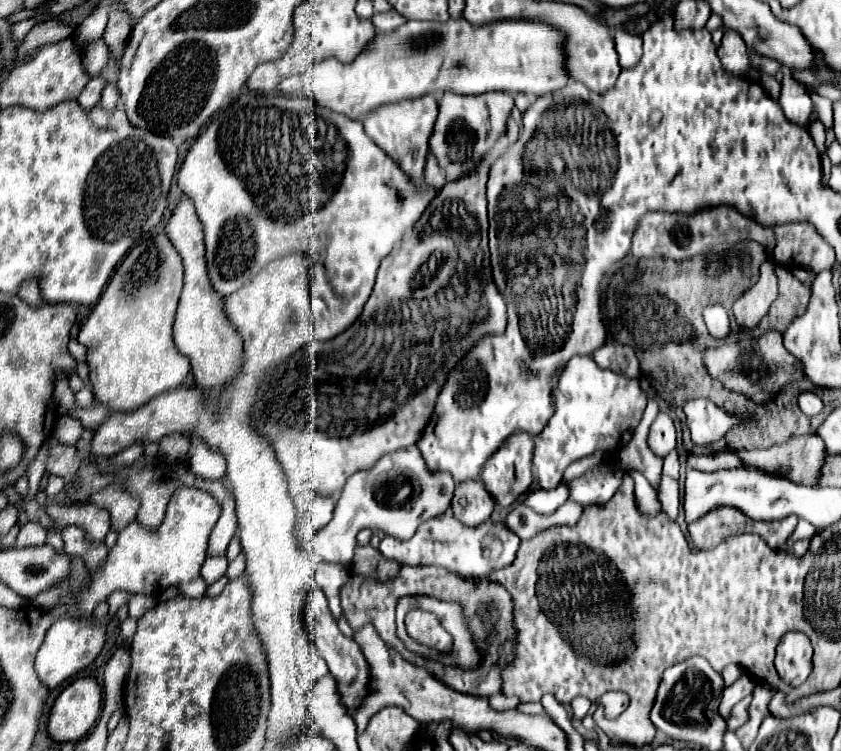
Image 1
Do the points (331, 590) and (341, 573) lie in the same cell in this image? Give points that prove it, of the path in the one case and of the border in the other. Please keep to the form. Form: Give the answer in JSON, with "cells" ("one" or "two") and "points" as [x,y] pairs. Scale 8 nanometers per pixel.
{"cells":"one","points":[[333,582]]}

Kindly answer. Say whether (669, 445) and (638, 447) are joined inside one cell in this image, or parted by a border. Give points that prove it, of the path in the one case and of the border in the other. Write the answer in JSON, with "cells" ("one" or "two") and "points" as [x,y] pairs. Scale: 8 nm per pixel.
{"cells":"two","points":[[661,408],[656,420],[649,428],[647,442],[650,451],[654,455],[663,458]]}

